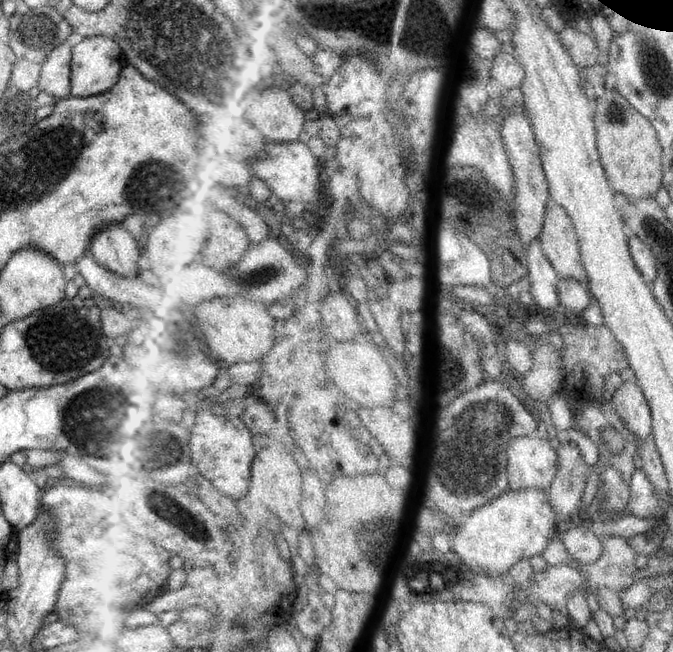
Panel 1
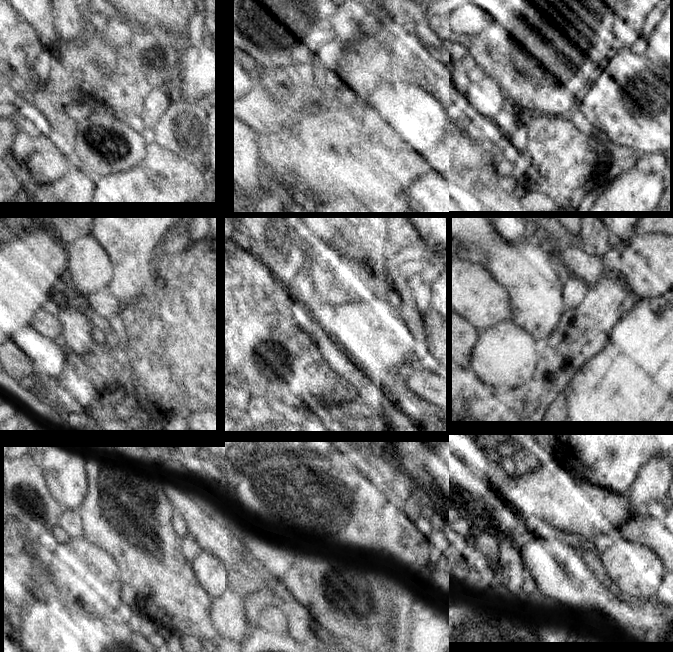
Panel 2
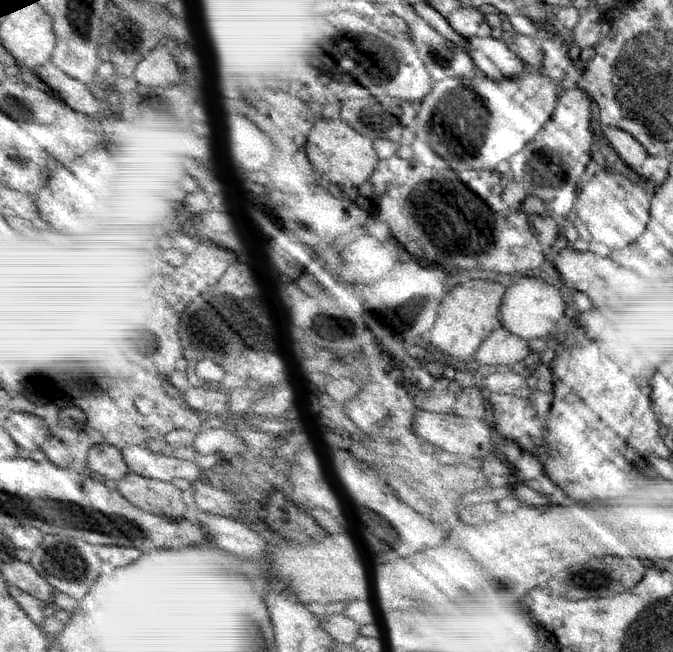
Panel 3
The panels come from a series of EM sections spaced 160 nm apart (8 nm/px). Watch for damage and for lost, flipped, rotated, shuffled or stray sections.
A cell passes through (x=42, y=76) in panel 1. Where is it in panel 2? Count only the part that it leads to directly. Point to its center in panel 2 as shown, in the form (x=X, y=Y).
(x=654, y=479)

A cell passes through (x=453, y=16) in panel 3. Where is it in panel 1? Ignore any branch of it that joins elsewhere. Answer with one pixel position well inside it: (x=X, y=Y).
(x=19, y=498)

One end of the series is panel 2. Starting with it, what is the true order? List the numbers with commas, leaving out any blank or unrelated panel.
2, 1, 3

